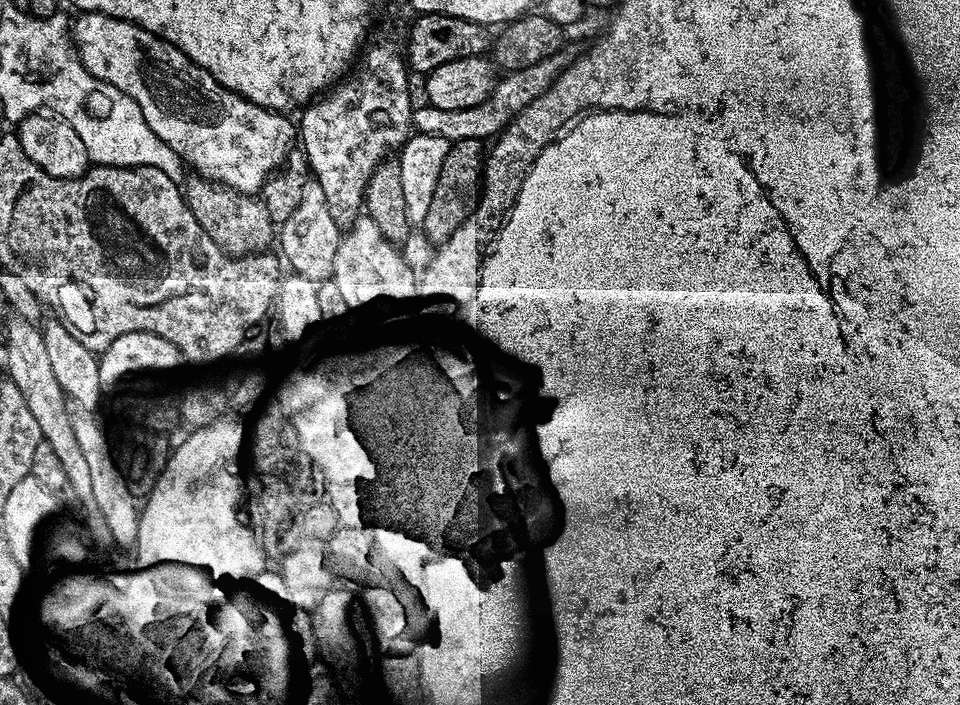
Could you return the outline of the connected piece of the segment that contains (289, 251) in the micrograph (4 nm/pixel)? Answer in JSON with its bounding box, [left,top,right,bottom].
[278,182,342,282]

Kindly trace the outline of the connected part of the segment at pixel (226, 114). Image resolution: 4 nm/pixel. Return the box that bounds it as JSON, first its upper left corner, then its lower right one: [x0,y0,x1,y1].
[70,12,298,194]

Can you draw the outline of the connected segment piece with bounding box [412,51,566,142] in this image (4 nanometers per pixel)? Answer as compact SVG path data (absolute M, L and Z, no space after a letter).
M559 51L547 56L541 62L532 66L513 69L497 79L494 90L487 100L483 100L478 106L466 110L438 110L431 106L417 107L412 113L412 122L417 133L429 132L431 136L442 136L449 142L474 138L487 141L496 138L503 132L515 116L519 115L525 106L536 100L542 93L549 91L553 84L563 75L566 67L565 53Z

